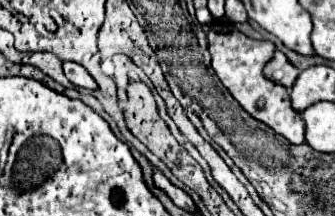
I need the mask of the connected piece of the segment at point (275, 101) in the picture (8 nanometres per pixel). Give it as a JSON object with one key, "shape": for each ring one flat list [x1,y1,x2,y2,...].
{"shape":[[210,23,206,25,208,35,208,49,212,55,212,69,216,71,222,85,230,91,230,95,258,121,272,127,276,133,284,135,290,143,302,143,304,141,304,119,302,113,296,111,290,103,290,91,268,79,264,75,266,63,274,57,276,45,272,41,254,41,240,33,232,23]]}

